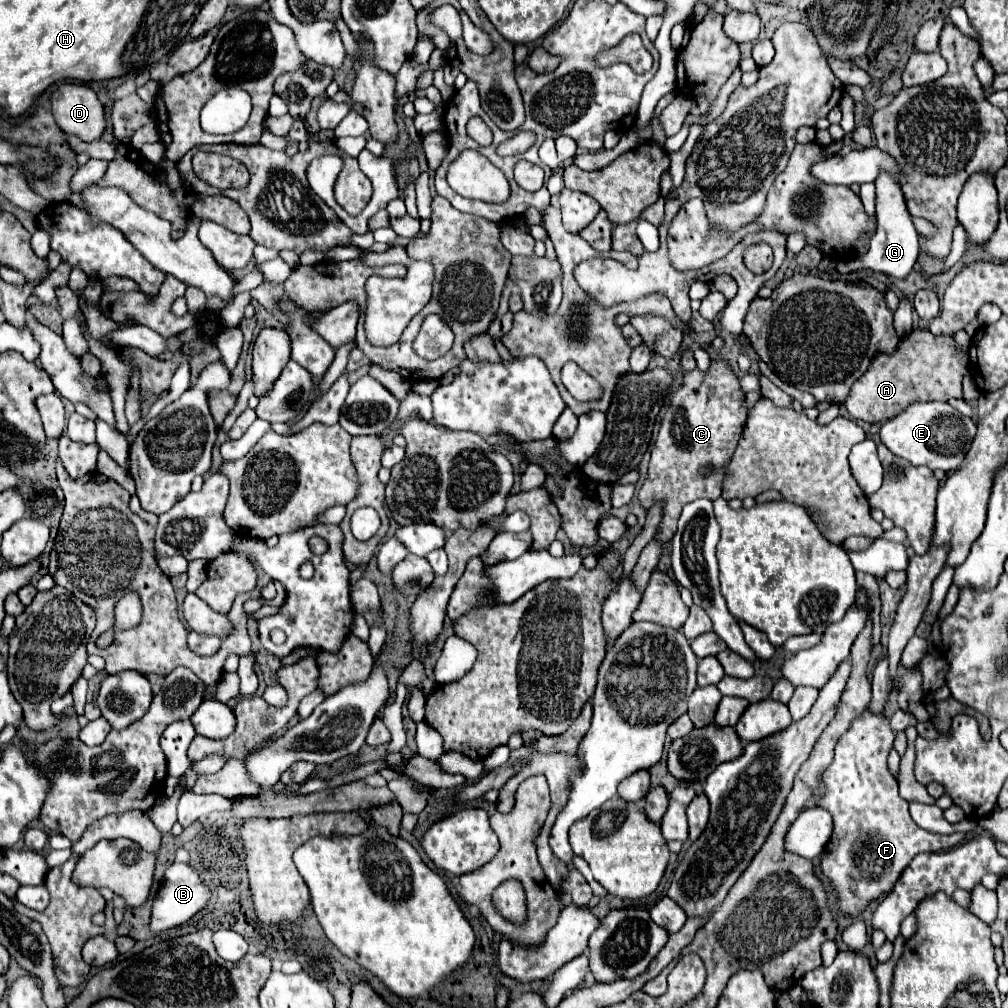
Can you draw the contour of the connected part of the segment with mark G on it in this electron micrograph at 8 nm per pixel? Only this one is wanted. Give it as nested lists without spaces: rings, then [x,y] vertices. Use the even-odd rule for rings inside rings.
[[[880,172],[880,176],[876,178],[876,220],[878,220],[878,230],[870,240],[868,252],[858,256],[856,260],[840,260],[836,270],[840,274],[852,274],[862,268],[872,268],[872,270],[880,270],[894,278],[906,278],[912,266],[916,264],[916,258],[920,252],[918,232],[906,208],[902,188],[896,184],[896,180],[892,180],[892,176],[888,176],[888,172]]]

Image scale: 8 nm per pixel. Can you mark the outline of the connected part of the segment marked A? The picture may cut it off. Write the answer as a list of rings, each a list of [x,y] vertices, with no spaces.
[[[920,328],[912,330],[900,338],[894,354],[880,352],[872,360],[868,372],[852,384],[844,406],[852,418],[874,424],[900,414],[916,400],[948,402],[950,398],[962,398],[962,376],[968,372],[968,364],[968,354],[958,350],[952,336],[934,336],[930,330]]]

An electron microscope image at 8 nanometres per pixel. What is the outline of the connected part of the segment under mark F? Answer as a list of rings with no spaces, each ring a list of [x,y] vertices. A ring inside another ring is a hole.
[[[862,712],[840,736],[834,760],[820,776],[826,790],[816,804],[826,808],[834,820],[828,846],[820,854],[820,870],[836,892],[838,910],[850,918],[862,916],[870,902],[890,892],[916,854],[948,850],[966,838],[962,832],[944,836],[922,830],[910,818],[908,802],[900,798],[898,782],[886,766],[894,738],[896,734],[886,714]]]

